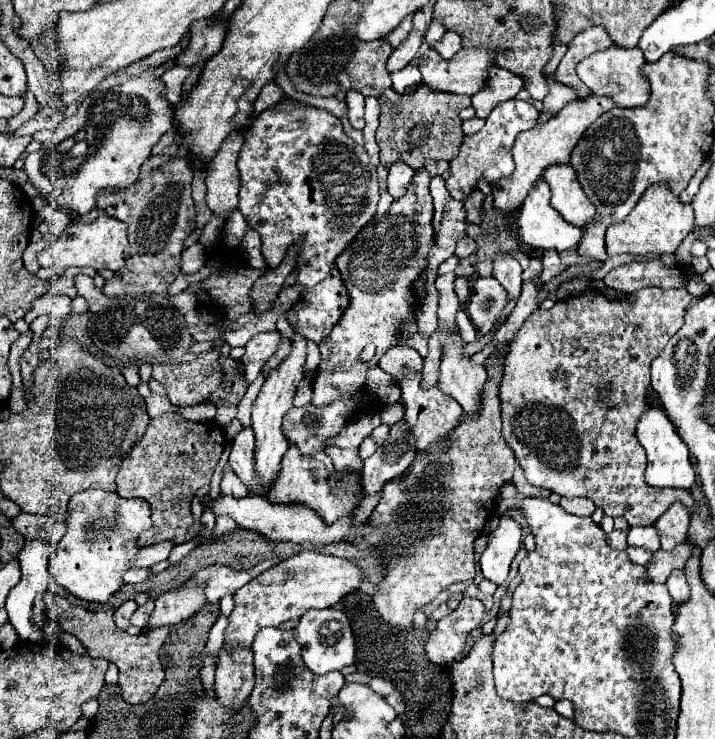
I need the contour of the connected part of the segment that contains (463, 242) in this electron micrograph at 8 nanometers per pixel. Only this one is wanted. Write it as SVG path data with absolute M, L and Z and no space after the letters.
M466 235L466 237L462 237L462 239L456 243L454 255L460 257L460 259L464 259L464 257L470 257L472 253L476 253L476 241Z

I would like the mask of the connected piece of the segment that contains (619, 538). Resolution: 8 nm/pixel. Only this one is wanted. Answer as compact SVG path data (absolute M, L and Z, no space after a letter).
M614 529L614 531L608 535L608 545L610 545L612 549L620 549L620 551L626 551L626 549L628 549L626 537L628 537L628 531L622 531L622 529Z

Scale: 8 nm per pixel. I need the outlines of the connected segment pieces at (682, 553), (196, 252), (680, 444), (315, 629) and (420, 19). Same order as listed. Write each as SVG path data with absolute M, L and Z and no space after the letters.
M688 541L676 545L674 551L662 551L662 549L656 551L650 565L646 565L648 579L652 579L654 583L666 583L668 575L674 569L686 567L686 561L692 557L692 553L694 553L694 547Z
M194 243L188 249L184 249L181 256L181 270L186 274L199 271L207 259L202 243Z
M650 407L640 417L636 435L638 435L638 441L648 455L648 467L646 467L646 473L644 473L644 481L650 487L674 487L674 489L690 491L690 487L694 485L694 479L696 479L696 473L694 473L694 469L688 461L690 451L688 451L686 443L680 439L680 435L676 433L670 419L660 409Z
M312 609L302 615L298 627L298 641L302 645L302 659L308 665L308 669L316 675L330 673L330 671L340 671L346 665L352 665L356 659L356 641L350 629L348 617L338 611L338 609Z
M418 11L414 15L412 23L414 23L414 27L412 27L410 35L406 37L406 41L402 41L402 45L398 49L394 49L394 53L388 59L388 65L386 65L388 73L396 73L400 69L404 69L416 57L416 53L418 53L418 49L420 49L420 45L424 41L424 35L426 35L426 29L428 29L424 13Z

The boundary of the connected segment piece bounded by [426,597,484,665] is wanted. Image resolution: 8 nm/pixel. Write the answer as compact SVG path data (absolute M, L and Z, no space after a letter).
M464 597L460 607L436 623L426 643L426 655L436 665L450 665L462 653L472 629L478 627L484 615L484 605L478 599Z

